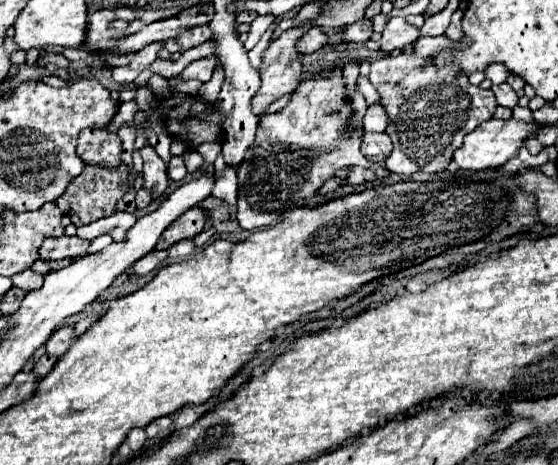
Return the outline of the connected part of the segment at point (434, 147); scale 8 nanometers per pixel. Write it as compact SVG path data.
M384 55L382 59L372 63L368 79L380 93L380 105L388 113L386 133L394 143L394 151L384 165L390 173L396 175L408 177L420 171L422 173L446 171L452 159L452 151L458 149L462 139L470 131L474 131L482 121L488 121L492 115L498 119L512 117L512 109L508 107L486 109L486 105L492 101L492 91L472 87L464 73L452 71L452 67L436 71L436 67L432 67L432 55L430 57Z

